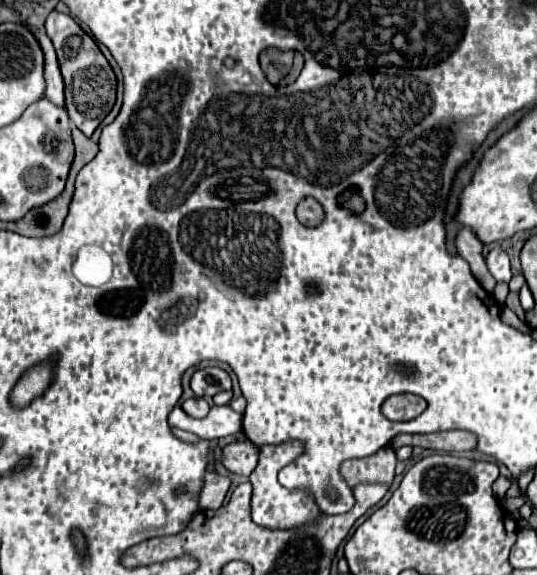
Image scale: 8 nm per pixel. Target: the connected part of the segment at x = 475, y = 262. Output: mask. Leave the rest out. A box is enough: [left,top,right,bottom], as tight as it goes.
[455,227,495,291]

